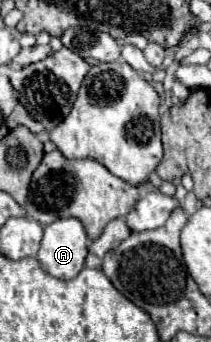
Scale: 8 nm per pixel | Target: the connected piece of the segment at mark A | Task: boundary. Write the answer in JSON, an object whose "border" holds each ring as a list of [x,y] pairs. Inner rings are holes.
{"border":[[[63,218],[45,226],[39,248],[41,268],[61,280],[75,278],[87,256],[87,234],[77,218]]]}

